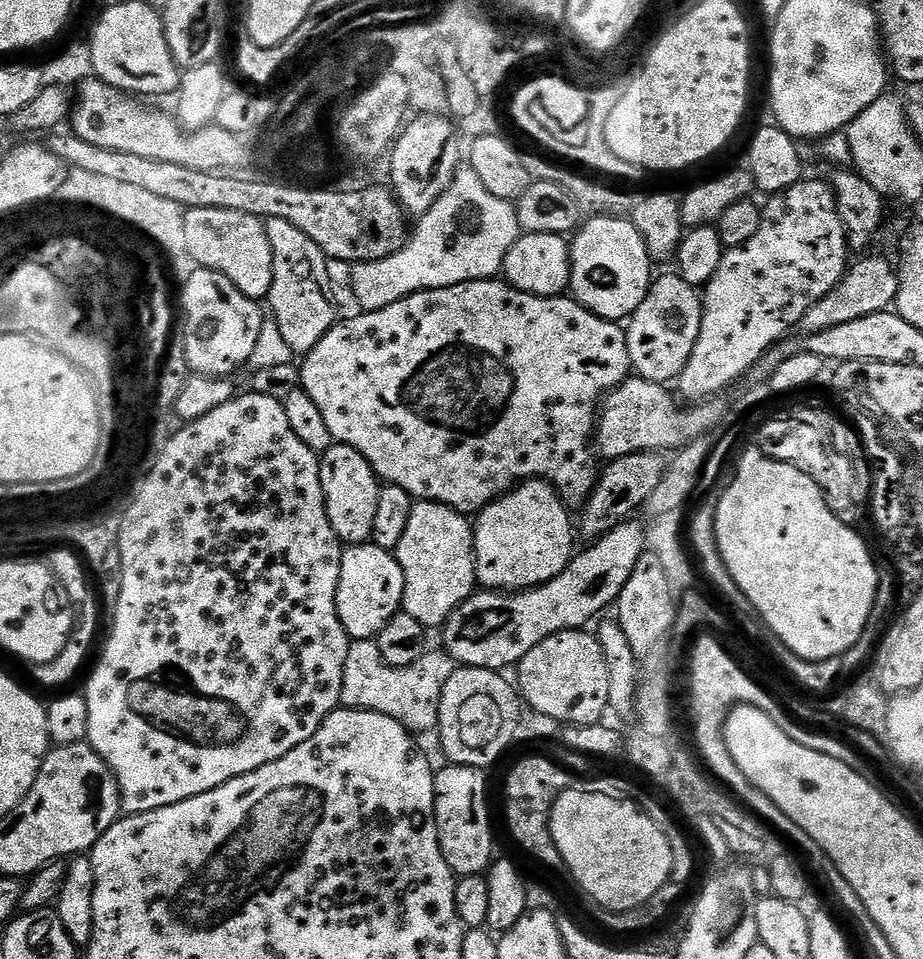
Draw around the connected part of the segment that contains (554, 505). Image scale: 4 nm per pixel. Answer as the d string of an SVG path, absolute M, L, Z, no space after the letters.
M525 480L512 491L505 492L499 500L488 504L474 520L477 581L485 589L495 590L497 593L517 593L548 584L552 579L558 578L574 557L574 520L573 517L572 520L568 517L567 510L569 511L560 493L547 480Z

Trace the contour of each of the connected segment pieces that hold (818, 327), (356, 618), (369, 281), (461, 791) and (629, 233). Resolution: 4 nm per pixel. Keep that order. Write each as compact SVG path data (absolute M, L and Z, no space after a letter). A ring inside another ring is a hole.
M869 255L851 265L845 272L840 284L826 298L814 302L810 310L800 319L799 331L804 331L805 337L818 334L822 330L830 330L832 326L842 326L842 322L854 322L854 318L866 318L866 314L878 314L889 311L895 305L900 277L897 269L888 260L883 260L880 256ZM868 259L869 260L864 260Z
M374 543L353 544L344 548L344 557L340 567L340 581L336 595L338 618L352 640L370 640L380 635L380 632L401 611L404 603L404 575L402 566L393 553L382 550Z
M467 166L456 169L456 176L448 188L434 202L434 206L430 206L428 213L419 217L417 224L420 225L413 232L411 229L410 235L404 241L404 247L399 248L390 258L351 265L352 296L361 304L359 307L363 311L382 310L410 294L424 292L428 288L458 286L471 280L491 280L499 277L510 246L514 246L514 242L522 235L515 203L494 198L494 194L490 194L490 190L482 186L478 174L474 174L474 170Z
M447 767L436 772L436 825L442 854L457 877L479 876L494 860L485 773L478 768Z
M593 216L585 219L571 237L570 247L572 250L570 292L575 300L604 320L624 322L632 317L638 306L642 306L646 294L652 289L654 265L648 256L646 242L642 242L642 234L638 234L631 219L623 216Z

